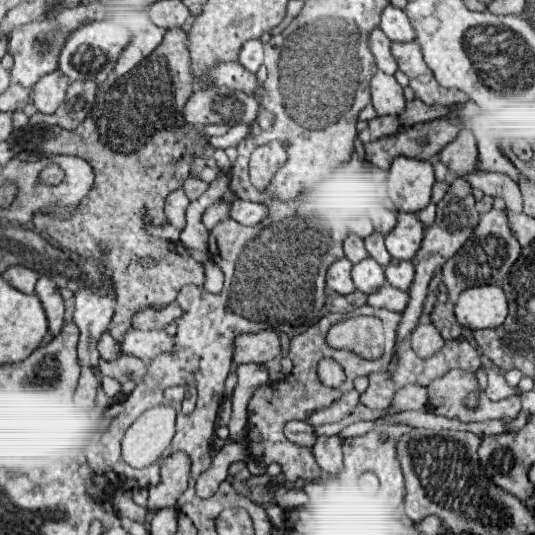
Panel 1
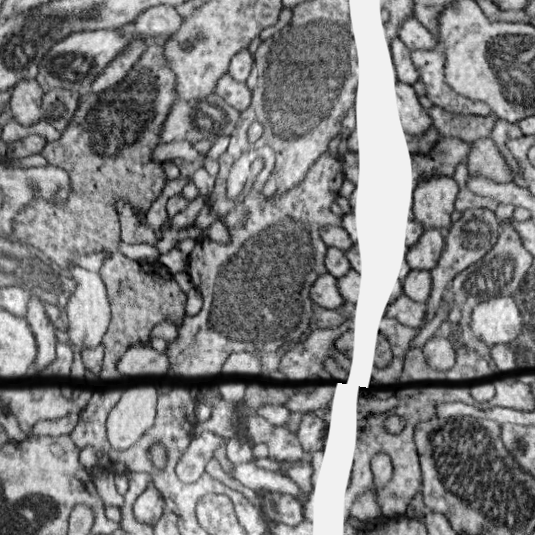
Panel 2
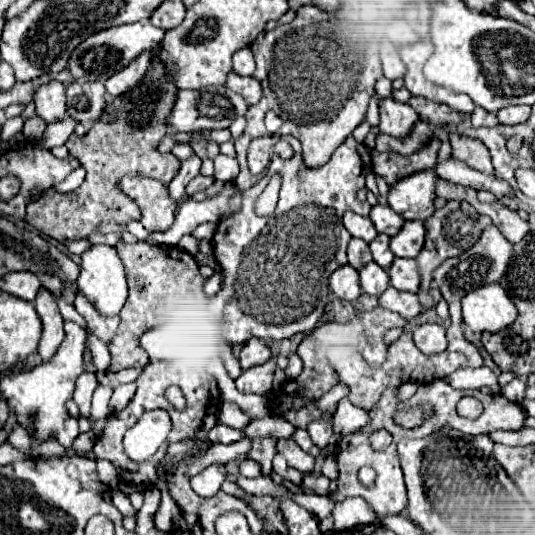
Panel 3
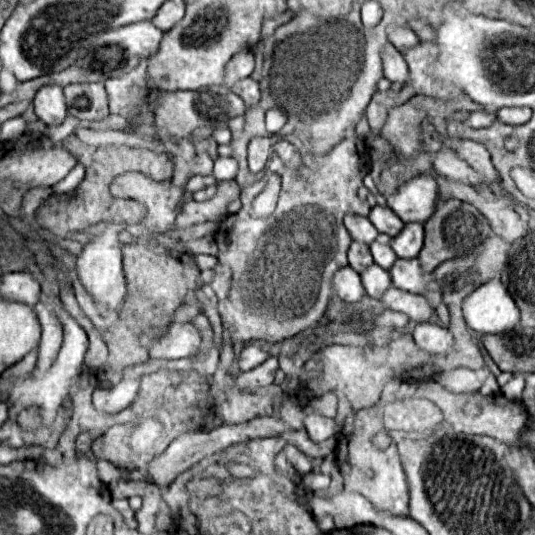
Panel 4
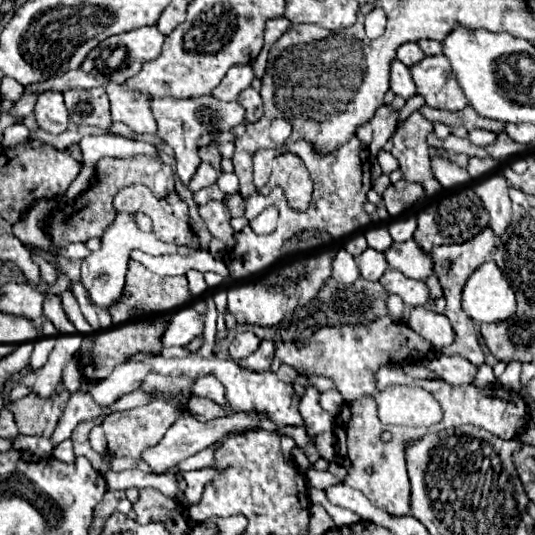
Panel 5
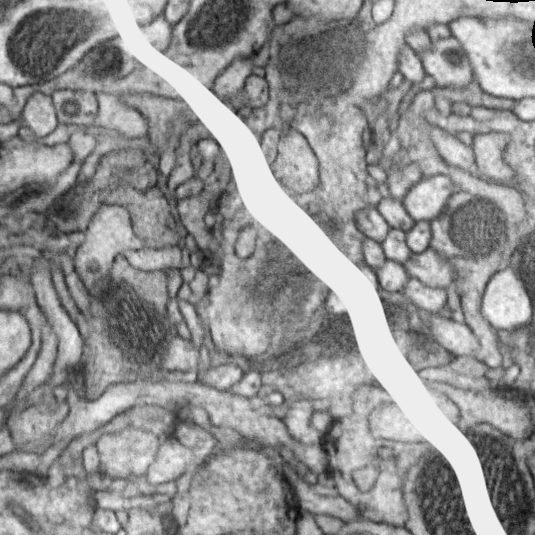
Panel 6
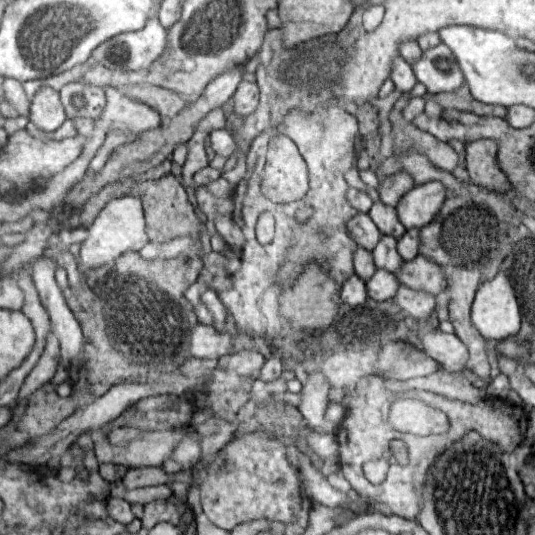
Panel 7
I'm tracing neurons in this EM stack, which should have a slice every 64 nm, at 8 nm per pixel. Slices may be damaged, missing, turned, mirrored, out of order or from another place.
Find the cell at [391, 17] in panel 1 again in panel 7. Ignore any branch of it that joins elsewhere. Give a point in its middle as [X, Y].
[411, 52]

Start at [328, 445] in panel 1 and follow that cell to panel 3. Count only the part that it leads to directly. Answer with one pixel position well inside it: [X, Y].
[320, 432]

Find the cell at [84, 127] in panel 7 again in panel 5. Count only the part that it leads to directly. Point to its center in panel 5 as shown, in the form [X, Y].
[93, 148]

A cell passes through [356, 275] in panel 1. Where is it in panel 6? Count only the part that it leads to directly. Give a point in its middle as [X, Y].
[393, 276]

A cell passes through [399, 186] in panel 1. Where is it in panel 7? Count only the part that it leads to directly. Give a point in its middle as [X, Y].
[417, 209]

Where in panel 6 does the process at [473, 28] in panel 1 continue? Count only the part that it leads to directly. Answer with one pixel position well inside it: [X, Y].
[498, 48]

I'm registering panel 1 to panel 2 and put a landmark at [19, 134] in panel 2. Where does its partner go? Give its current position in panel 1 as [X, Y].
[41, 126]

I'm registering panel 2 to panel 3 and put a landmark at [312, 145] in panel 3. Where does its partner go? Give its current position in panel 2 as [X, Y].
[289, 156]

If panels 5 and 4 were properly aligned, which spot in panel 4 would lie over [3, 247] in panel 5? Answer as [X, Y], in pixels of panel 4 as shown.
[0, 236]

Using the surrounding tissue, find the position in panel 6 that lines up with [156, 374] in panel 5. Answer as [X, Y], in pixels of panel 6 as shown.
[146, 396]

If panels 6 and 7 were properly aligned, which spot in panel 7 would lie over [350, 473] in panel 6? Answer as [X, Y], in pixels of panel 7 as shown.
[361, 465]

